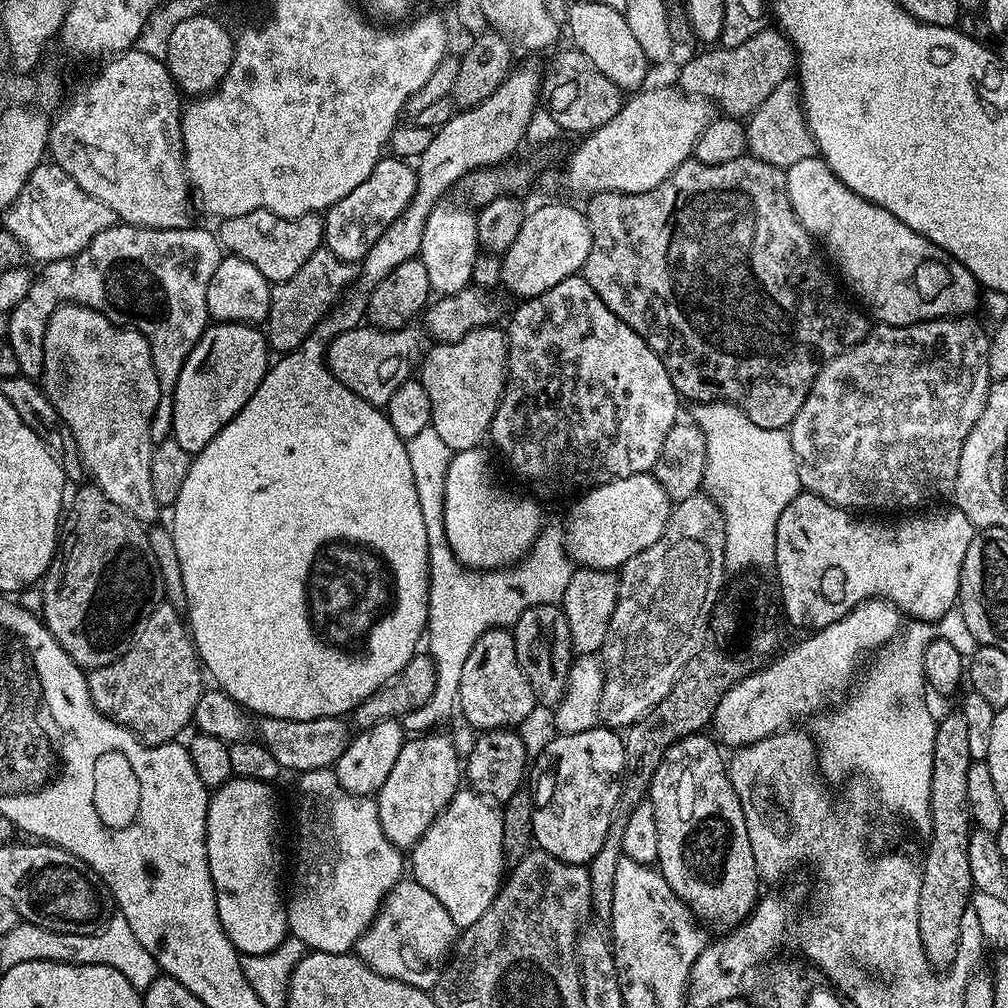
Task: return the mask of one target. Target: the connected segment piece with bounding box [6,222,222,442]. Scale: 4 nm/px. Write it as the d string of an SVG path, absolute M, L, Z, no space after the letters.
M123 222L113 223L111 228L102 230L84 247L78 254L67 256L61 260L50 260L43 265L44 268L33 279L30 290L26 294L26 298L22 302L18 302L18 306L14 306L12 311L8 313L8 345L14 350L14 355L18 357L18 366L20 367L20 375L39 377L40 371L44 369L44 339L46 338L46 326L48 319L54 314L54 310L59 308L61 304L80 304L83 308L92 308L95 312L101 312L103 316L111 324L118 324L121 328L134 328L137 332L141 332L148 340L148 345L152 351L152 361L156 367L158 374L158 386L160 387L160 401L156 407L156 417L152 420L152 438L153 441L159 442L167 440L172 434L172 395L176 389L178 382L178 374L182 374L182 366L186 362L186 358L190 354L190 350L194 350L194 346L198 342L198 338L202 338L204 329L210 323L208 307L206 306L206 286L210 286L210 278L214 278L214 270L218 270L222 259L222 245L215 231L207 232L204 228L195 228L189 226L186 228L140 228L136 224L125 224Z

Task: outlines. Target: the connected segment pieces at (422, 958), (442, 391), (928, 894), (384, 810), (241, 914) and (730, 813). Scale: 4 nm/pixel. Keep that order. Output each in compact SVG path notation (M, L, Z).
M401 878L388 892L372 925L360 936L355 951L378 974L430 990L438 982L457 937L458 929L446 908L418 881Z
M499 327L476 328L470 334L458 338L458 342L433 343L432 349L425 351L418 368L418 379L426 394L430 394L432 422L430 427L438 430L438 438L446 442L453 454L462 450L481 447L485 443L492 427L492 419L500 398L504 395L506 373L508 370L508 338Z
M959 710L949 716L940 716L934 734L934 770L930 774L930 810L932 826L928 840L928 853L922 859L920 873L920 897L918 898L918 930L922 934L922 946L933 969L952 967L958 954L958 942L962 930L962 914L970 906L968 895L973 895L970 878L970 862L966 846L974 831L970 814L970 798L966 798L966 773L972 765L972 755L966 718Z
M420 734L405 739L390 775L374 797L382 834L401 850L411 850L415 846L434 818L438 818L440 811L454 799L462 784L462 760L457 756L451 739L447 735L432 735L436 734Z
M228 780L211 793L206 814L206 854L216 891L218 918L232 945L244 956L274 951L289 935L286 900L283 895L280 897L280 880L276 877L276 804L272 801L272 787L263 780Z
M704 734L687 736L674 742L666 750L662 762L658 762L658 770L654 770L654 778L648 787L646 800L654 810L654 823L658 826L656 864L662 878L666 878L670 890L692 911L701 925L709 929L712 927L731 930L752 915L762 884L758 879L754 854L746 830L746 818L742 814L742 806L728 777L725 757L720 757L721 749L706 737Z

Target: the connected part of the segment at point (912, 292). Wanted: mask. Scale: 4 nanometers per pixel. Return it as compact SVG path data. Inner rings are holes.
M819 155L802 158L802 162L794 162L794 166L786 171L786 190L790 194L790 206L798 222L802 222L804 229L818 242L826 256L828 251L827 259L836 263L835 271L838 276L840 271L839 279L843 287L867 309L873 321L890 326L906 326L920 324L923 320L964 318L972 314L976 308L978 281L949 252L942 250L922 234L910 230L910 226L894 218L890 210L851 192Z

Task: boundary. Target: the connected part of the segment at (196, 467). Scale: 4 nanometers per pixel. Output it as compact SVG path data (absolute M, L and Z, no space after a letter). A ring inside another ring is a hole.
M313 334L296 349L295 352L285 352L279 357L280 360L271 365L267 374L262 378L258 390L238 410L238 414L227 424L222 426L222 430L198 453L195 453L190 466L190 474L186 474L186 482L182 482L182 490L178 490L178 498L175 504L171 505L172 524L170 531L174 538L174 550L178 550L178 562L182 565L182 586L186 590L188 607L186 609L186 623L192 633L192 640L196 644L196 655L200 657L200 662L205 673L212 675L211 683L219 688L221 692L227 694L235 704L249 713L256 712L257 717L269 716L270 718L290 718L291 720L313 720L314 718L326 718L334 716L337 718L347 717L356 711L356 707L374 690L378 690L387 680L394 678L406 662L410 662L412 656L417 655L416 643L421 643L428 627L428 543L426 542L426 526L422 522L422 508L418 506L418 490L414 486L414 470L410 470L410 458L408 457L408 446L406 441L399 436L390 426L387 415L379 407L373 406L358 394L354 394L338 378L334 378L332 371L328 369L326 363L326 348L320 345L319 335Z

